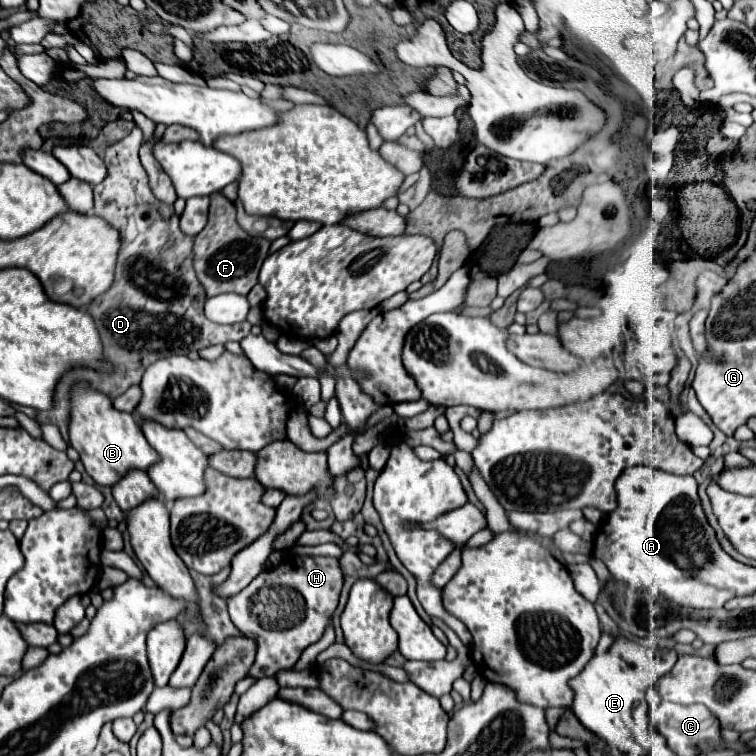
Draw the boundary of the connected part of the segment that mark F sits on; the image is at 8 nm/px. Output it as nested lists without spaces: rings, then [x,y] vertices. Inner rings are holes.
[[[222,193],[210,195],[210,217],[208,225],[200,235],[194,237],[194,269],[208,297],[220,293],[248,295],[258,283],[258,271],[268,257],[270,241],[264,237],[248,235],[236,221],[236,207]]]

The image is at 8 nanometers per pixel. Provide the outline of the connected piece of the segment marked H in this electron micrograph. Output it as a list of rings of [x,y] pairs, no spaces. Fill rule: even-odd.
[[[284,553],[280,565],[264,569],[246,589],[226,599],[232,623],[242,635],[252,637],[258,643],[248,677],[272,677],[280,669],[294,667],[300,653],[322,637],[328,619],[338,605],[342,581],[340,563],[334,557]],[[254,609],[264,609],[264,613],[256,613]]]

